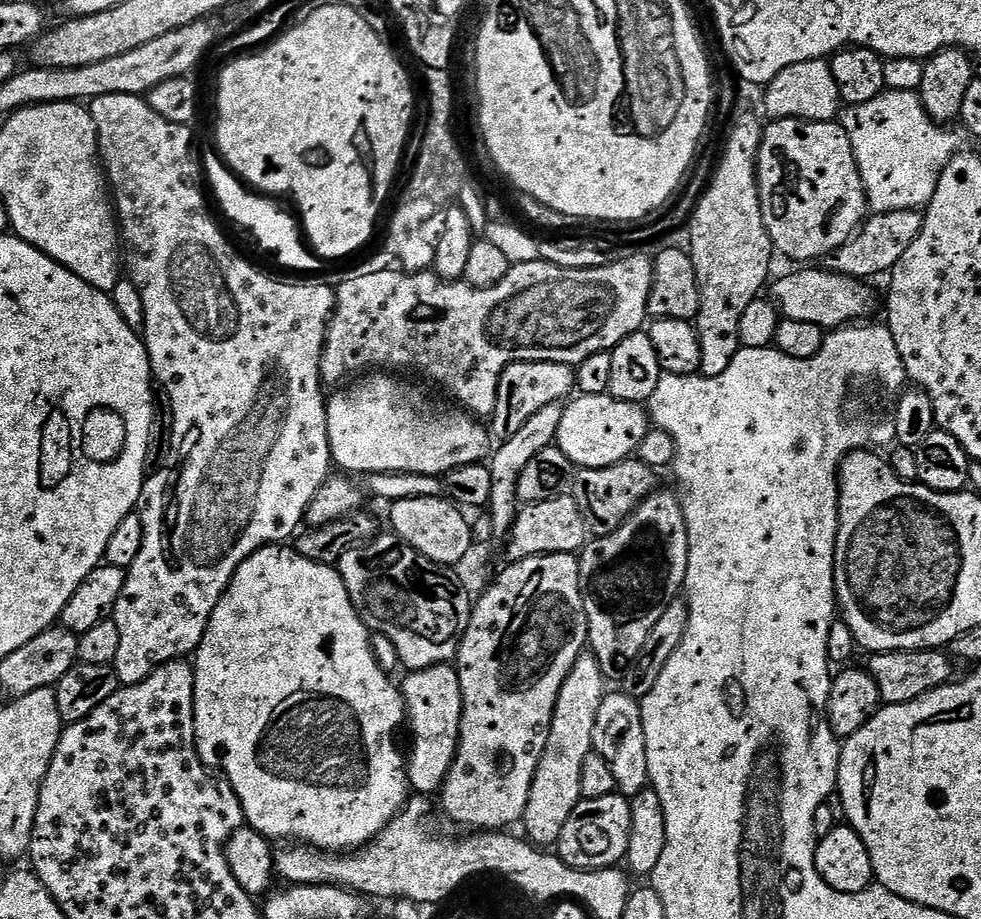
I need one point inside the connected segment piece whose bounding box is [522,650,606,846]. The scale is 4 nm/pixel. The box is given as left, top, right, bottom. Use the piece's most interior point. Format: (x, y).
(555, 792)

